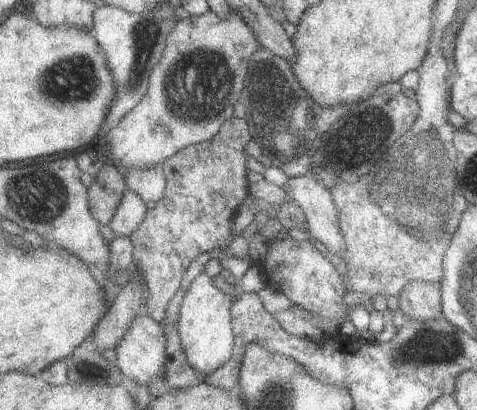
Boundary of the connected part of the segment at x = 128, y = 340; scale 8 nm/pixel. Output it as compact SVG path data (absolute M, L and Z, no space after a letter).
M144 312L136 315L126 328L122 338L113 348L115 354L114 364L123 374L123 380L127 379L136 382L136 384L145 384L150 378L158 378L163 381L163 348L165 347L165 336L163 335L162 324L152 320Z

